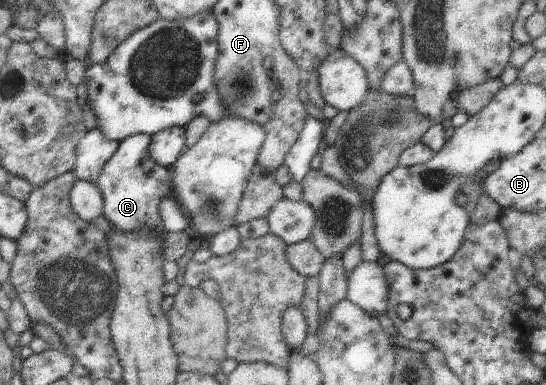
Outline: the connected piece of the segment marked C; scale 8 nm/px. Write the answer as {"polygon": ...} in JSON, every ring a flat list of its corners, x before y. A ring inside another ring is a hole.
{"polygon":[[139,133,119,143,119,148,102,168,96,184,104,198,103,215,113,227,125,232,153,231,165,238,159,203,172,195,170,169,160,165,150,155,152,136]]}

